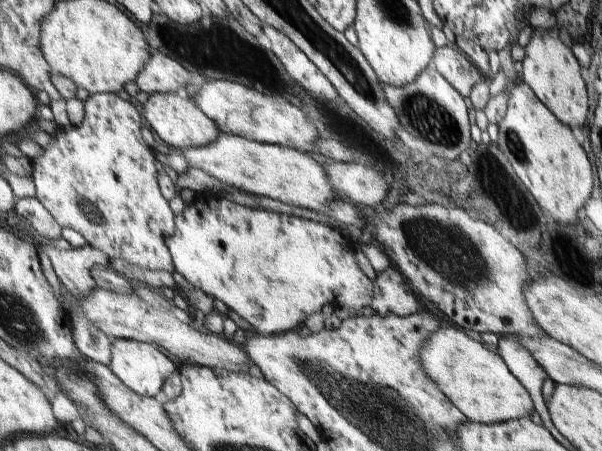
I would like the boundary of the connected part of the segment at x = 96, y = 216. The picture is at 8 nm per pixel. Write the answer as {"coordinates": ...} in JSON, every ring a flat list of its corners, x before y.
{"coordinates":[[101,93,101,95,89,95,85,101,83,101,83,107,85,107,85,115,83,115,83,121,79,123,79,127,73,127,69,131,65,129,57,129,55,133,49,135,49,143,43,147,41,155,35,157,31,161,31,181,35,185,35,199,41,201,41,205,45,205,47,213,53,215,53,219,63,227,69,227,69,229,75,229,77,233,81,233,81,237,87,241,87,245,91,245,91,249,95,251,103,251,105,255,109,255,109,261,113,259,121,259,121,263,129,263,129,265,137,265,141,269,147,269,147,271,167,271,167,273,173,273,175,267,173,267,173,259,171,259,171,253,169,253,169,247,165,245,165,239,171,237,175,233,175,227,173,227,173,213,167,205,167,201,161,197,161,191,159,191,159,185,155,181,155,167,151,165,153,163,153,157,151,153,147,151,145,143,143,143,143,137,139,135,139,113,131,107,129,101,117,97,115,93]]}

